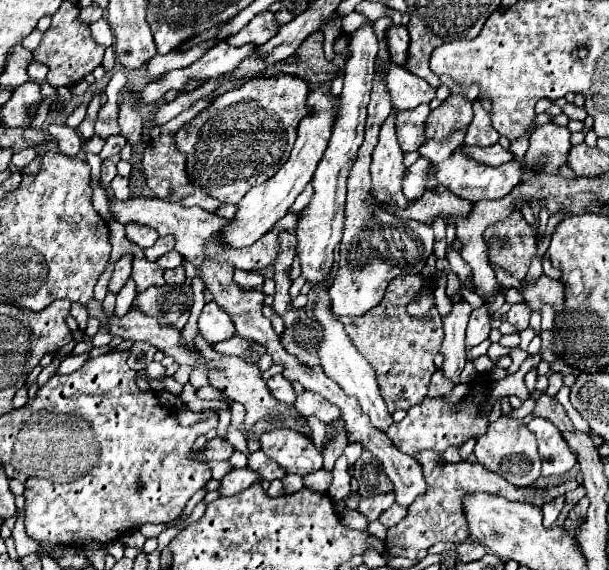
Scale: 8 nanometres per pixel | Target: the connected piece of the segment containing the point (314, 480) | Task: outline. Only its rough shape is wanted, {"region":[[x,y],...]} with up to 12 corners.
{"region":[[320,470],[304,476],[304,486],[328,492],[332,472]]}

